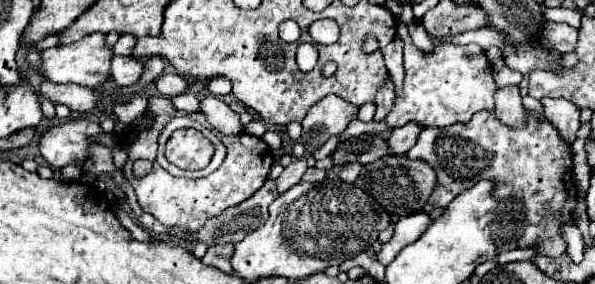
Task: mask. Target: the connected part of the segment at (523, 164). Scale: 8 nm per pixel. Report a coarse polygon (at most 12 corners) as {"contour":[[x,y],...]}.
{"contour":[[529,112],[423,128],[431,206],[477,182],[525,204],[519,248],[561,256],[577,204],[571,148]]}

